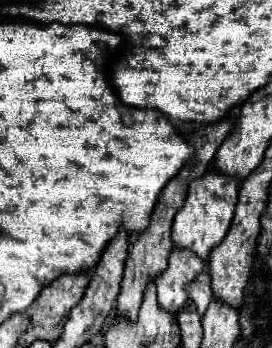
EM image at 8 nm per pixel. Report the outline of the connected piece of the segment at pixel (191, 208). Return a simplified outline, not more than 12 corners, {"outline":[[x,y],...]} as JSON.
{"outline":[[238,177],[190,183],[172,225],[174,245],[206,261],[226,237]]}

